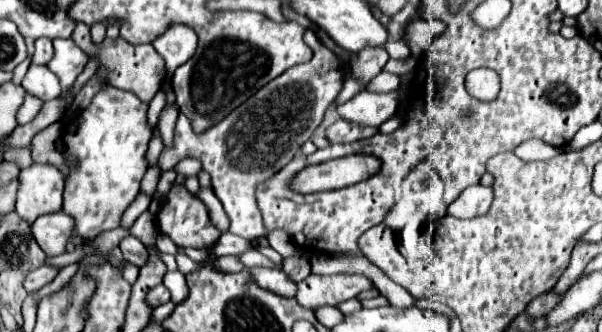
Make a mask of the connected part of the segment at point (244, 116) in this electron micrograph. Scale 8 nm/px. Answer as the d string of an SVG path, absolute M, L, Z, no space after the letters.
M306 29L304 41L312 47L314 57L308 63L294 65L280 77L272 79L258 93L246 99L236 111L228 113L220 123L212 125L208 131L194 133L190 119L180 113L174 147L164 147L158 164L162 171L176 167L184 157L200 159L204 171L212 177L212 187L216 197L222 201L224 211L230 217L230 233L240 235L248 241L264 237L266 229L262 223L262 213L258 209L254 187L276 171L280 171L298 153L302 143L306 143L314 129L320 125L326 109L334 103L342 89L342 63L340 59L320 43L312 29Z

